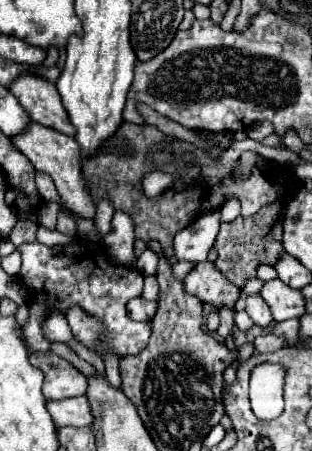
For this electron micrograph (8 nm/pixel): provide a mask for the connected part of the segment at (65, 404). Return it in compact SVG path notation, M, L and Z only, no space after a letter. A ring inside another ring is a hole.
M71 397L61 401L47 401L47 411L53 417L53 423L57 427L87 427L93 421L93 415L89 411L89 403L85 397Z

